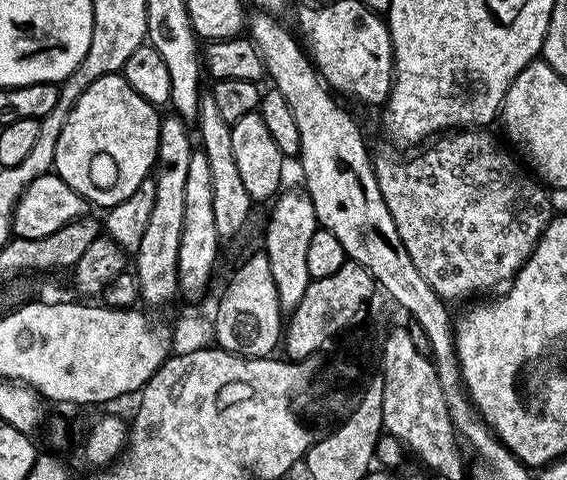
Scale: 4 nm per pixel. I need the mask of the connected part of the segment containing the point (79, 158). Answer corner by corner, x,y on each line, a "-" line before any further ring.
122,73
101,76
101,80
93,80
93,84
81,92
61,128
56,144
54,173
88,203
96,202
102,208
121,204
121,200
129,200
129,196
141,188
141,184
155,169
160,121
161,114
157,107
149,104
145,96
137,96
137,92
133,92
131,85
123,79

